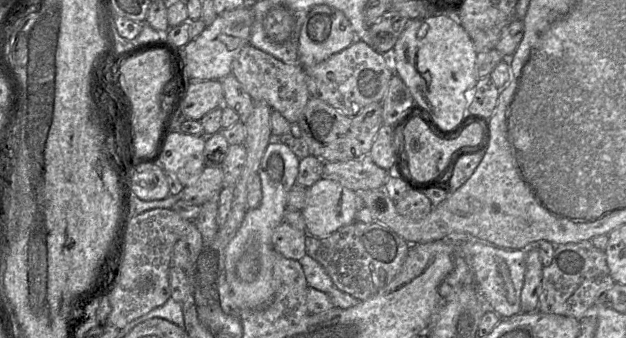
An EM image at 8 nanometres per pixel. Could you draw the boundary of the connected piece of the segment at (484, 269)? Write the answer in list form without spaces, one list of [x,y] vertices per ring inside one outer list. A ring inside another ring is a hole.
[[[463,239],[458,252],[474,273],[477,288],[488,308],[501,319],[509,318],[521,312],[520,294],[525,276],[525,250],[503,249],[483,239]]]

